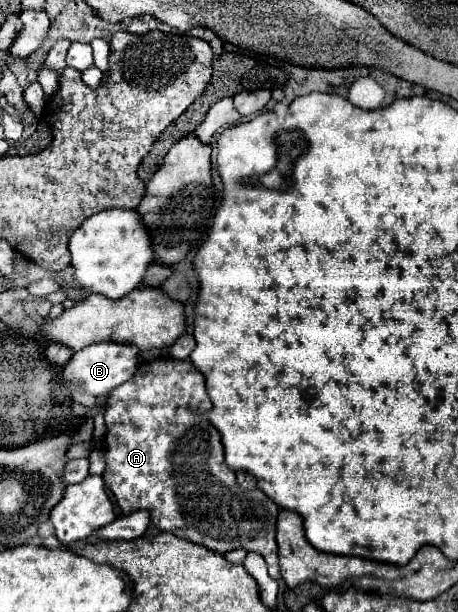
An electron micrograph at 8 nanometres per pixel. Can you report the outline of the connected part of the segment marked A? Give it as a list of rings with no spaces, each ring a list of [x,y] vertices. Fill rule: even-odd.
[[[160,358],[140,364],[136,374],[128,382],[110,392],[104,408],[104,420],[106,420],[106,436],[104,436],[106,470],[102,474],[104,484],[114,494],[116,504],[120,506],[122,512],[146,510],[152,516],[156,514],[156,528],[160,532],[172,532],[178,538],[202,544],[220,554],[236,548],[258,552],[268,564],[268,574],[278,580],[280,578],[278,548],[274,540],[278,506],[270,498],[266,498],[266,494],[262,494],[260,490],[244,492],[236,486],[236,476],[234,472],[228,470],[224,462],[224,448],[220,442],[220,434],[210,424],[210,420],[200,414],[210,406],[212,404],[204,388],[204,378],[192,366],[190,360]],[[184,438],[190,440],[190,446],[178,446],[186,442]]]

